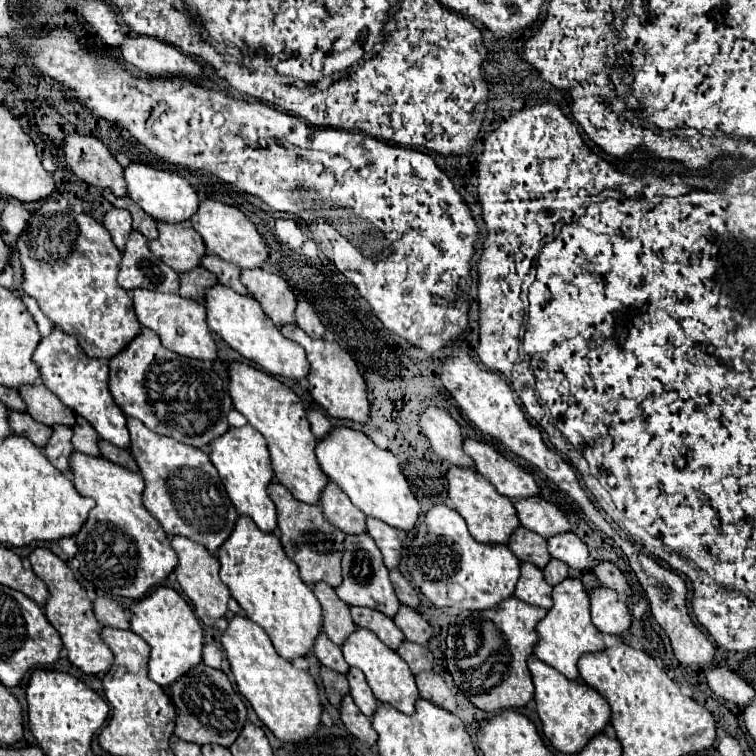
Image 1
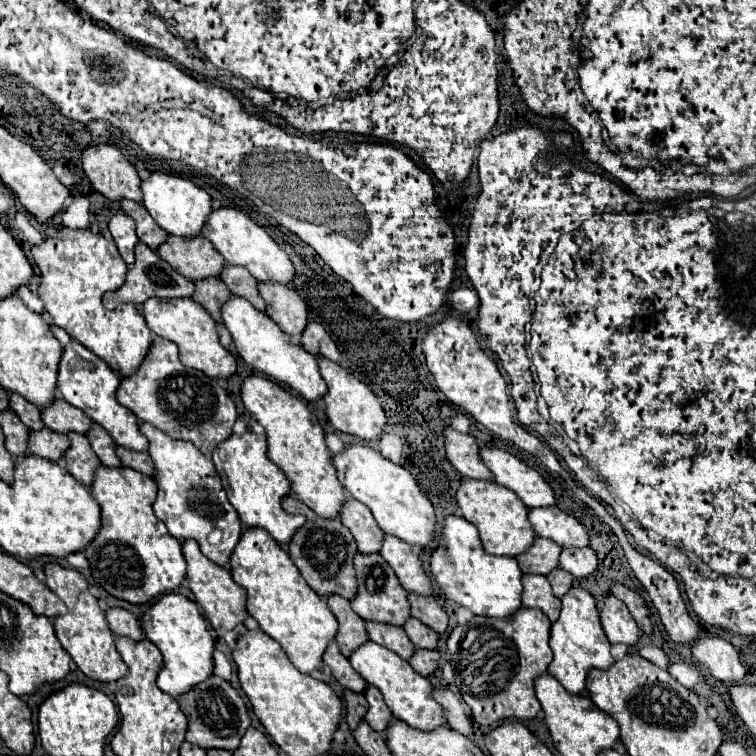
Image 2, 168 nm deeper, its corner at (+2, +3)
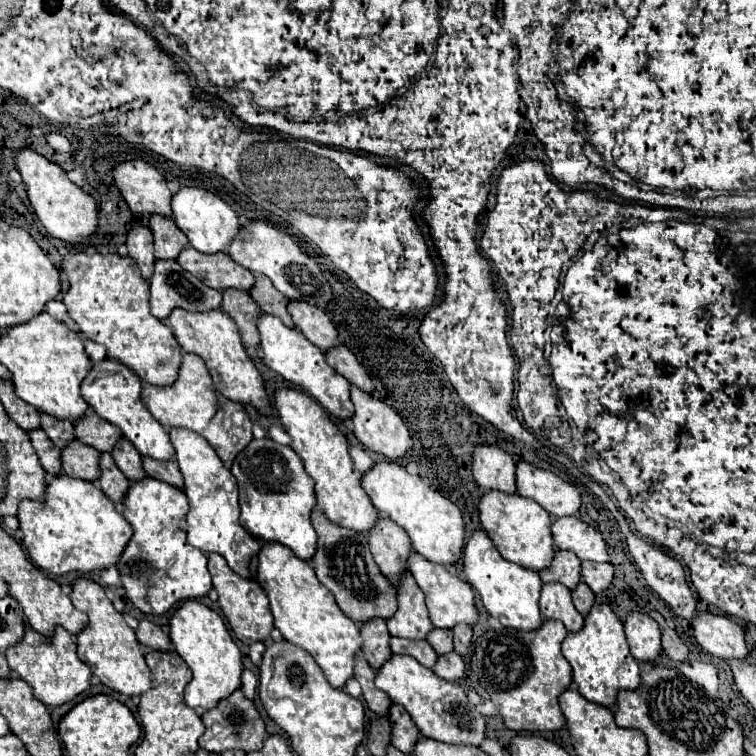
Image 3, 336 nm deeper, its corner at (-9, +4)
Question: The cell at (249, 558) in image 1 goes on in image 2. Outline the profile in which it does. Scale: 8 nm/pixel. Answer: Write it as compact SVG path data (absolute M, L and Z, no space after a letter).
M248 528L230 558L234 582L248 592L248 614L258 620L260 628L280 642L292 664L310 674L324 666L322 656L338 634L338 622L326 600L322 600L304 580L288 552L262 528Z

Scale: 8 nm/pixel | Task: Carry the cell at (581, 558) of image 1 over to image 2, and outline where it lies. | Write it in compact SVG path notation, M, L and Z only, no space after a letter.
M564 548L560 554L560 568L574 578L586 578L598 568L598 558L592 548Z

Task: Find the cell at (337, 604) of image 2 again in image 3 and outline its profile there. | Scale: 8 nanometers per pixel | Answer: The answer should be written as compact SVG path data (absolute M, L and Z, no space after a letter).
M369 619L367 623L359 623L359 631L361 631L361 639L363 639L363 647L361 647L361 655L369 661L369 665L373 669L379 669L389 657L391 657L391 649L389 649L389 631L383 619Z

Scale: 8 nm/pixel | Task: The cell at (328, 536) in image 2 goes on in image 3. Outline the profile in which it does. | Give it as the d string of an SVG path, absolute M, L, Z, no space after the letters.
M313 509L311 523L317 531L317 551L311 557L313 571L321 585L325 585L333 593L337 605L345 611L345 615L349 615L355 623L363 623L373 617L389 619L395 613L395 591L391 591L379 567L375 567L375 561L367 547L367 537L363 533L355 533L331 523L319 509Z

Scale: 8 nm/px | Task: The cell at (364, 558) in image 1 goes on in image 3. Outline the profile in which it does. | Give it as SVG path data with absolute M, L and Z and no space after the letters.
M403 571L399 581L387 579L389 585L397 593L397 613L387 619L387 627L391 635L405 639L425 639L425 635L433 629L433 623L427 615L425 597L419 585L415 583L409 571Z

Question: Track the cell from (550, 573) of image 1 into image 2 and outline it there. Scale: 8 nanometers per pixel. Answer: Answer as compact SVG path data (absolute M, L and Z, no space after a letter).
M562 568L552 570L546 578L552 584L552 590L554 590L556 598L564 598L568 594L568 588L572 588L572 582L574 582L574 578L568 572L564 572Z

